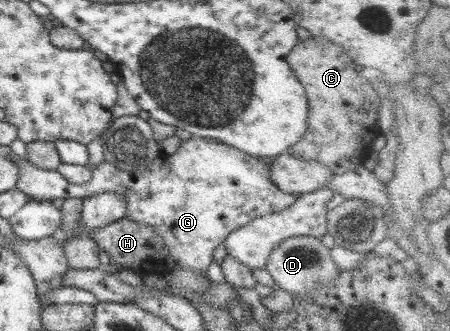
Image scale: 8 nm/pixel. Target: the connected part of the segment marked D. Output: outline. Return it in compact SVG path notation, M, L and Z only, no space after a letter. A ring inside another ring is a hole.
M288 237L271 249L264 269L282 290L295 296L305 295L319 286L332 284L334 277L340 272L333 264L329 253L329 249L323 247L321 239L316 237Z

